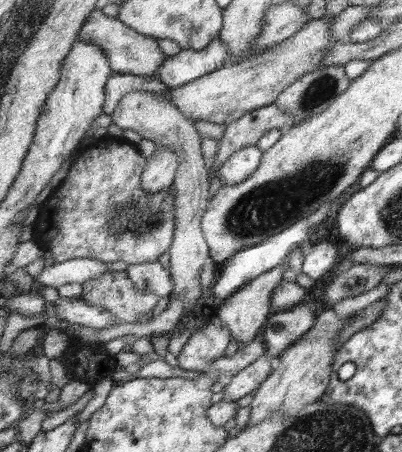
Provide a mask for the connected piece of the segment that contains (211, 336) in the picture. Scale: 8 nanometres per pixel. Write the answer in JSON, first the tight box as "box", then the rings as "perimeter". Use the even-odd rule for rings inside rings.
{"box":[176,323,231,373],"perimeter":[[[223,323],[207,324],[190,336],[183,349],[176,357],[179,368],[183,370],[196,370],[197,373],[205,372],[211,368],[219,357],[225,355],[225,350],[231,340],[230,331]]]}

